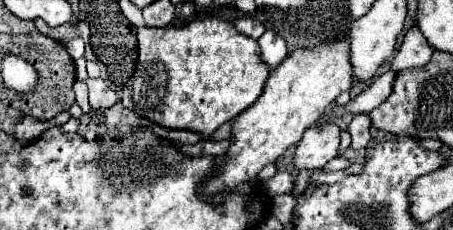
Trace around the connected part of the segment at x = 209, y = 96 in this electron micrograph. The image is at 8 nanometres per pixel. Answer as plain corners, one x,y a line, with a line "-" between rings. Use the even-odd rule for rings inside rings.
216,17
194,19
186,25
172,27
142,27
136,31
138,61
130,81
120,87
122,105
136,115
162,125
166,129
186,129
210,137
222,123
232,121
238,113
248,109
262,93
268,79
268,69
260,61
258,43
246,35
240,35
232,23

